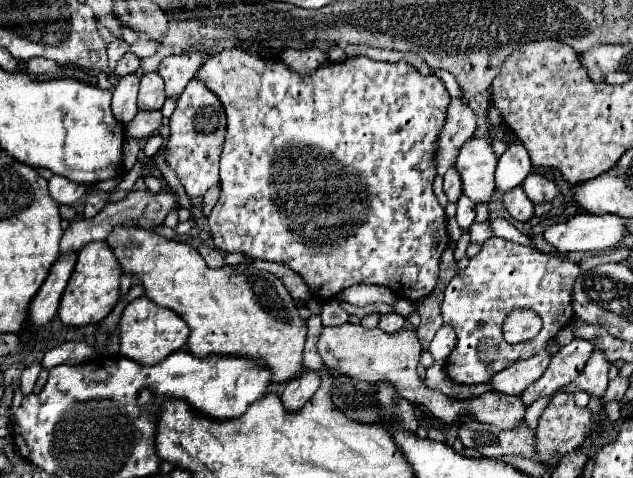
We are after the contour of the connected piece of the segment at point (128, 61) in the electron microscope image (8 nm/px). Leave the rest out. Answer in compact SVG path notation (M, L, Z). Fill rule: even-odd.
M128 52L128 54L124 54L124 56L120 58L120 62L118 62L118 66L116 66L114 74L116 74L116 76L126 76L126 74L134 74L134 72L138 70L138 66L140 66L140 58L138 58L136 54Z

